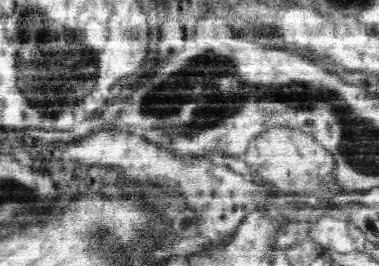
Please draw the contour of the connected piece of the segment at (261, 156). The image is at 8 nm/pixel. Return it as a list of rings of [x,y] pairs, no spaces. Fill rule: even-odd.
[[[286,128],[265,131],[254,143],[250,143],[244,156],[245,163],[260,179],[274,183],[284,192],[302,193],[314,196],[322,203],[346,192],[338,181],[338,165],[334,154],[318,145],[310,135]]]

